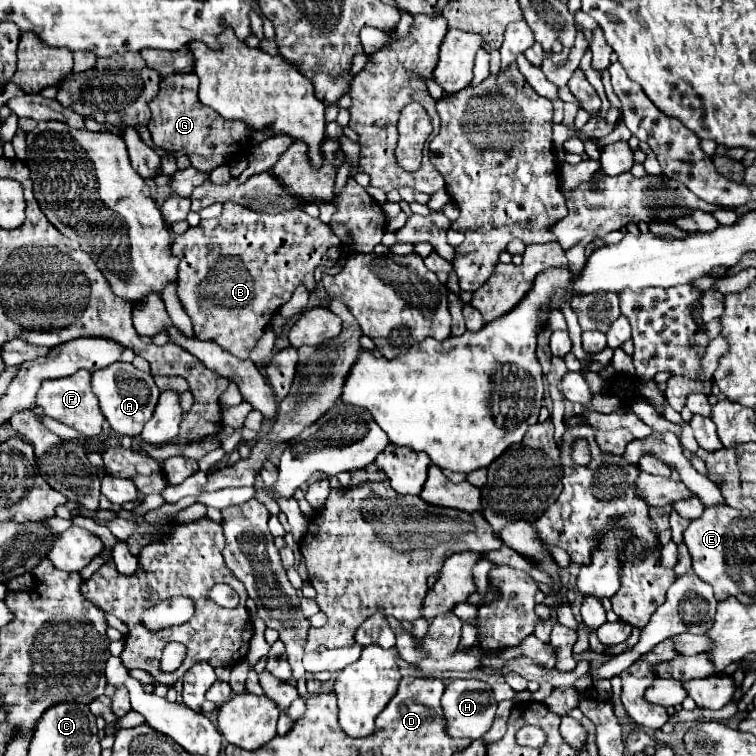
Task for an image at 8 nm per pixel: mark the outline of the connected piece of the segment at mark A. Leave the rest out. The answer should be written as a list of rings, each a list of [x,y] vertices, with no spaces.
[[[112,364],[106,370],[96,370],[92,374],[92,390],[100,400],[102,414],[106,416],[108,424],[116,432],[130,436],[132,448],[138,448],[136,438],[140,436],[144,424],[152,418],[156,402],[158,402],[158,394],[160,394],[154,380],[150,378],[150,374],[144,374],[144,386],[134,386],[134,380],[140,380],[140,378],[142,378],[142,374],[134,366],[130,366],[130,370],[128,370],[126,364]]]

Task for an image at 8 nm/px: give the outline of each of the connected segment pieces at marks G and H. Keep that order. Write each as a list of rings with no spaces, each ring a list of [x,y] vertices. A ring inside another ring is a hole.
[[[172,74],[162,78],[158,96],[150,102],[152,118],[148,130],[158,148],[168,152],[182,152],[190,158],[196,170],[210,172],[230,160],[230,156],[244,156],[248,140],[237,142],[233,138],[233,121],[214,114],[198,100],[198,76],[196,74]]]
[[[454,680],[446,686],[446,692],[442,696],[442,708],[448,722],[448,734],[452,738],[480,738],[486,734],[486,730],[492,726],[494,712],[496,712],[496,700],[490,690],[490,686],[482,680]]]

